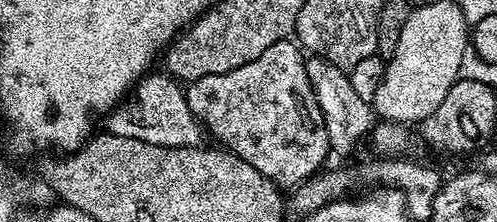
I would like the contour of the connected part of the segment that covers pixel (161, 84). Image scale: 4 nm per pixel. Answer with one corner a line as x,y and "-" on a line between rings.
145,75
123,102
107,113
107,131
113,136
138,138
156,146
194,148
201,143
202,125
188,105
188,97
179,79
171,75

